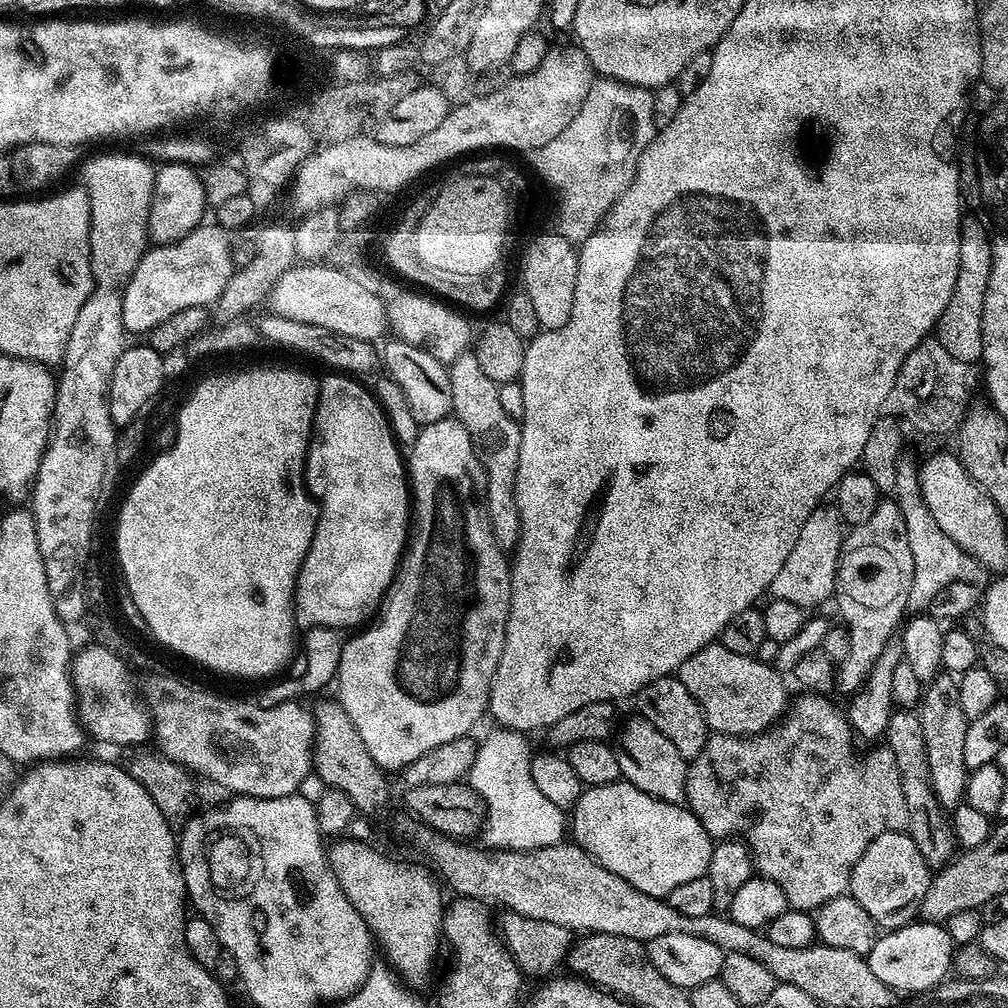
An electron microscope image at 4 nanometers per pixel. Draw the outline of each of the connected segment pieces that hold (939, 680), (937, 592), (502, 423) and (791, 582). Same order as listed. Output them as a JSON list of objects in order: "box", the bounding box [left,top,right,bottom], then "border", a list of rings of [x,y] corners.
[{"box":[918,671,969,810],"border":[[[939,671],[931,684],[923,689],[918,705],[922,722],[922,738],[926,738],[926,762],[934,794],[941,807],[950,810],[963,801],[967,791],[967,773],[963,751],[969,720],[962,714],[962,702],[958,698],[957,677],[951,672]]]},{"box":[894,459,986,618],"border":[[[901,459],[894,499],[906,522],[906,538],[910,538],[910,554],[914,554],[914,578],[910,586],[908,612],[937,618],[964,616],[983,601],[986,591],[986,569],[970,554],[966,554],[934,522],[926,498],[922,498],[920,470],[917,461]]]},{"box":[447,350,522,550],"border":[[[467,350],[447,365],[450,378],[451,415],[462,425],[476,451],[476,457],[484,467],[484,503],[488,509],[488,521],[496,539],[496,545],[505,550],[515,549],[520,540],[520,519],[516,505],[516,475],[518,454],[522,446],[520,424],[498,402],[500,385],[486,378],[482,366],[478,366],[475,351]]]},{"box":[770,506,846,610],"border":[[[834,506],[815,508],[810,518],[806,518],[806,526],[802,526],[802,534],[798,534],[798,542],[794,542],[794,550],[790,550],[782,570],[778,570],[774,582],[770,582],[771,599],[794,602],[794,606],[805,610],[826,603],[838,588],[836,567],[845,535],[846,525],[839,510]]]}]

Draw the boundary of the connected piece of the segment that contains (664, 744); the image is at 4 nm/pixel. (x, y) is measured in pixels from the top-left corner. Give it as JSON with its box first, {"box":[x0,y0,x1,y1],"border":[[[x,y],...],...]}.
{"box":[618,714,689,804],"border":[[[632,714],[625,722],[618,748],[623,753],[618,755],[620,775],[627,783],[671,804],[679,804],[684,800],[689,761],[684,760],[682,754],[678,754],[678,749],[659,730],[654,730],[654,726],[650,726],[650,722],[646,722],[643,716]]]}

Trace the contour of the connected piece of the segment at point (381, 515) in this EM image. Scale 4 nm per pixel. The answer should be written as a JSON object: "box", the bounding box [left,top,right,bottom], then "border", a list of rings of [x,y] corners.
{"box":[294,374,410,630],"border":[[[328,374],[325,380],[321,379],[318,384],[318,395],[316,398],[316,419],[312,429],[312,438],[308,450],[307,472],[309,481],[321,480],[324,483],[324,501],[319,501],[320,519],[316,521],[316,533],[310,542],[310,550],[300,567],[300,573],[296,576],[296,595],[294,597],[294,620],[301,629],[307,630],[314,627],[328,627],[337,630],[352,628],[355,624],[363,625],[372,611],[375,613],[381,601],[383,601],[388,588],[392,584],[392,577],[396,575],[397,567],[402,559],[402,553],[406,548],[406,541],[410,536],[410,480],[406,475],[406,464],[402,459],[401,449],[398,441],[392,435],[388,427],[388,417],[371,391],[363,388],[359,379],[348,374]]]}

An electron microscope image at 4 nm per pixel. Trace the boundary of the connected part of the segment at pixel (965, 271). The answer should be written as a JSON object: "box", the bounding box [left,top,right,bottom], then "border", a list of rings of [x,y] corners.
{"box":[934,215,993,366],"border":[[[965,215],[961,219],[958,278],[954,282],[954,294],[950,294],[950,302],[946,302],[946,310],[942,310],[934,329],[934,337],[950,354],[950,357],[971,366],[979,365],[984,358],[982,310],[992,273],[992,245],[993,241],[988,240],[988,232],[978,217]]]}

